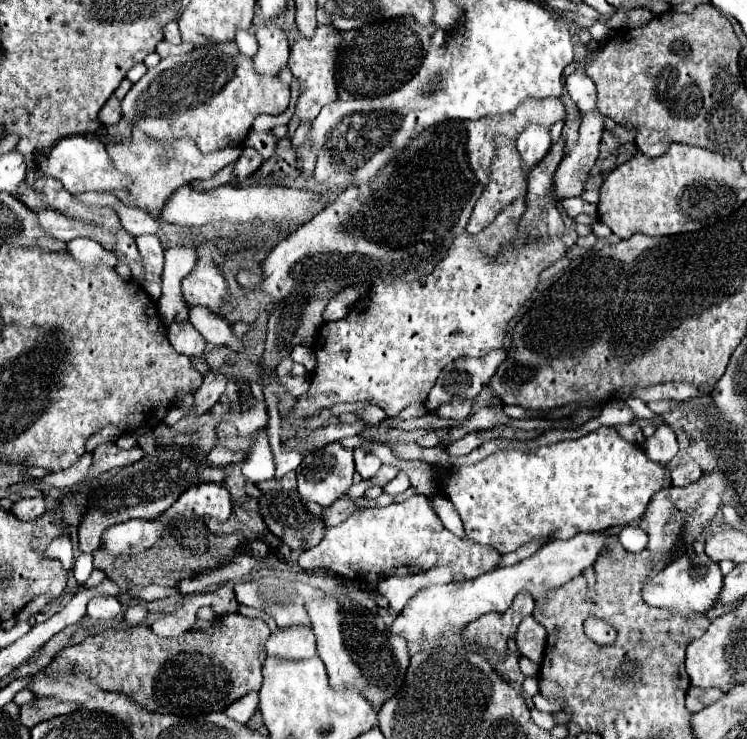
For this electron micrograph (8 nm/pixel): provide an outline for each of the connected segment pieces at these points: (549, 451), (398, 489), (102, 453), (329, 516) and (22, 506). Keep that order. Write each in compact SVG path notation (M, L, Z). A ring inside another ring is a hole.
M599 427L597 431L591 431L591 433L583 435L581 439L575 439L575 441L559 441L559 443L553 443L553 445L547 445L547 447L541 447L541 449L535 449L535 451L529 451L529 453L497 451L497 453L491 453L489 457L481 459L475 465L461 465L461 467L451 471L449 481L443 485L443 495L455 505L455 509L457 509L461 521L463 521L463 527L465 527L465 537L469 541L489 545L503 555L503 553L511 553L517 547L521 547L525 543L531 543L535 539L569 539L569 537L573 537L581 531L607 531L611 527L625 527L625 525L637 521L643 515L643 511L645 511L649 499L653 497L653 493L657 493L663 487L665 487L665 465L661 465L657 461L651 461L641 447L625 441L617 433L615 427Z
M401 473L401 475L397 475L395 479L391 479L391 481L383 487L383 493L387 493L387 495L399 495L399 493L403 493L409 485L411 485L411 483L409 483L409 477Z
M103 443L103 445L99 445L95 449L93 467L89 471L87 481L95 479L97 475L101 475L101 473L105 473L105 471L109 471L113 467L123 467L127 463L135 463L135 461L139 461L143 457L143 453L145 451L139 445L133 447L133 449L129 449L129 451L123 451L117 445L113 445L113 443Z
M341 497L337 499L331 507L325 509L325 525L333 527L339 525L341 521L349 519L353 513L361 511L361 505L357 505L359 499L349 499L349 497Z
M35 497L35 499L19 499L19 501L15 501L11 511L21 521L33 521L33 519L41 517L47 511L45 507L47 507L45 497Z

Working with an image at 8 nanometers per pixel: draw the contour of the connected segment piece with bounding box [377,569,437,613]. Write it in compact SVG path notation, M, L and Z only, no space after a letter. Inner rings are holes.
M425 571L417 575L407 575L407 577L391 577L383 579L377 583L377 591L389 599L389 607L395 613L401 613L401 609L407 605L407 601L421 589L427 589L429 585L437 583L435 571Z

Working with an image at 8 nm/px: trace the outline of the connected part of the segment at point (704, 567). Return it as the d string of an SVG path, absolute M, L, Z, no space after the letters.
M683 555L665 567L659 575L655 575L647 585L643 585L643 599L653 607L673 609L681 615L705 615L717 603L721 585L721 569L707 555Z

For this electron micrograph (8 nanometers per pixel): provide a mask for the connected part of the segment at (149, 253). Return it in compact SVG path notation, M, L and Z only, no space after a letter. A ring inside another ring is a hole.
M139 235L135 237L139 255L143 259L143 283L141 287L147 291L151 299L161 297L161 273L163 273L163 247L155 235Z

